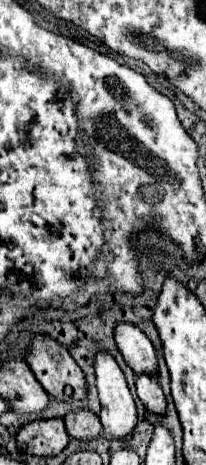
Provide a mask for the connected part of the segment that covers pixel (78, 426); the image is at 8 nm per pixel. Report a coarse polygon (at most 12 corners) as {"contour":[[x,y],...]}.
{"contour":[[89,409],[65,415],[67,433],[75,439],[101,435],[101,421]]}

